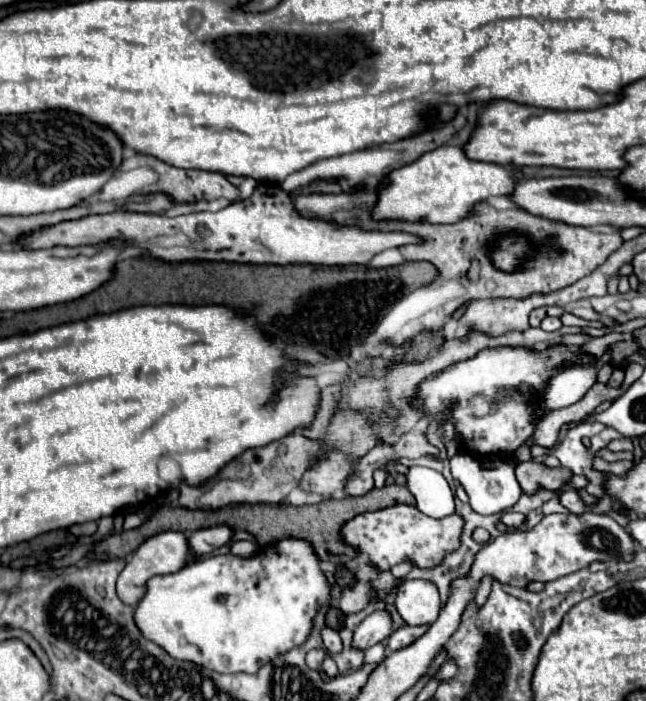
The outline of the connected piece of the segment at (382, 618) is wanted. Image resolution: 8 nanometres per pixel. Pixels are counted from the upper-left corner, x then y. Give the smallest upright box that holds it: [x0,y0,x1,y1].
[351,610,391,650]

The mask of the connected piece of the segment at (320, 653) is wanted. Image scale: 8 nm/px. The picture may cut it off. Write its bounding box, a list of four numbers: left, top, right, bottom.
[307,648,325,670]

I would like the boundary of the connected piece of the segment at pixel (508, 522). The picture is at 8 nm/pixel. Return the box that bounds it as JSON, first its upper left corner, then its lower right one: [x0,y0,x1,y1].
[501,512,525,530]

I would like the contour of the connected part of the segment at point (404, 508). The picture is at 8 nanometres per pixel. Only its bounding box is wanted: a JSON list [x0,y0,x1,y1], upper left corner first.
[339,504,465,570]

